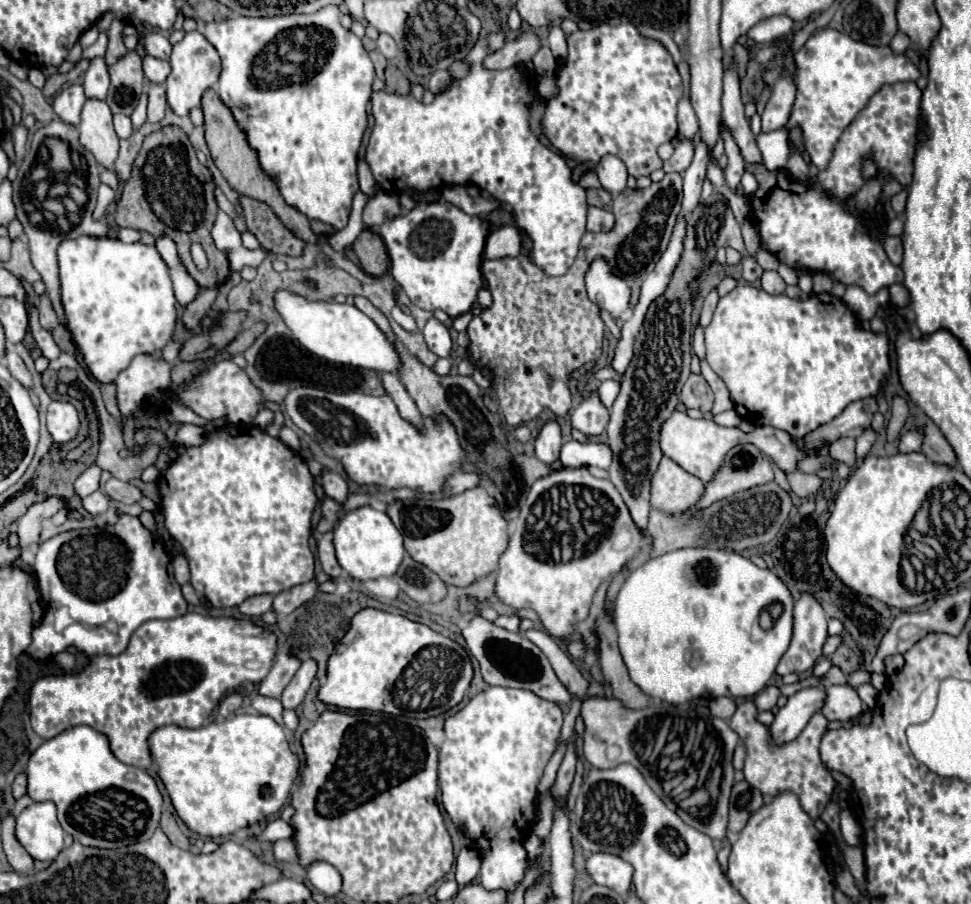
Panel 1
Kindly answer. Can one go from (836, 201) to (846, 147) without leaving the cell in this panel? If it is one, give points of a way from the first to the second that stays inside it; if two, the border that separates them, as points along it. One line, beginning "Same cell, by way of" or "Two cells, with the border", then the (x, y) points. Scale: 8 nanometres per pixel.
Same cell, by way of (839, 174)

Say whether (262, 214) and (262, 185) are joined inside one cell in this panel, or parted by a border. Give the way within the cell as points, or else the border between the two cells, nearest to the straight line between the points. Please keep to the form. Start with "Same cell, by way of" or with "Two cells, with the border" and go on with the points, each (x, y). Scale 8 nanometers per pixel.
Two cells, with the border (240, 196), (251, 197), (256, 201), (266, 203), (280, 218), (284, 227), (289, 229), (296, 237), (302, 239), (302, 241), (305, 241), (305, 244)

